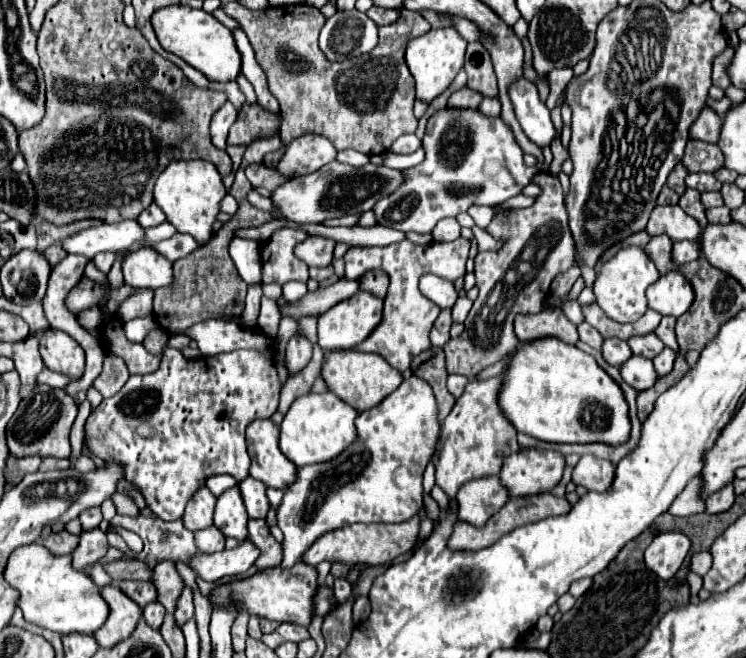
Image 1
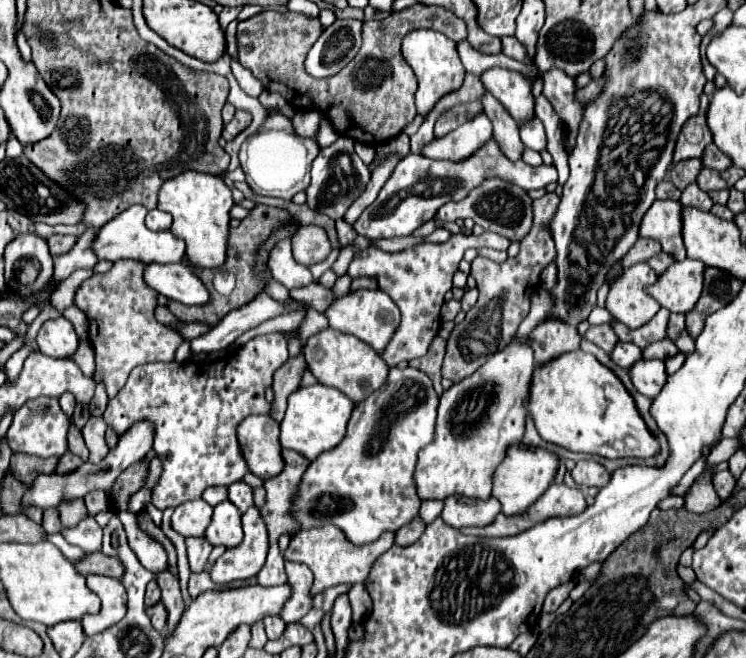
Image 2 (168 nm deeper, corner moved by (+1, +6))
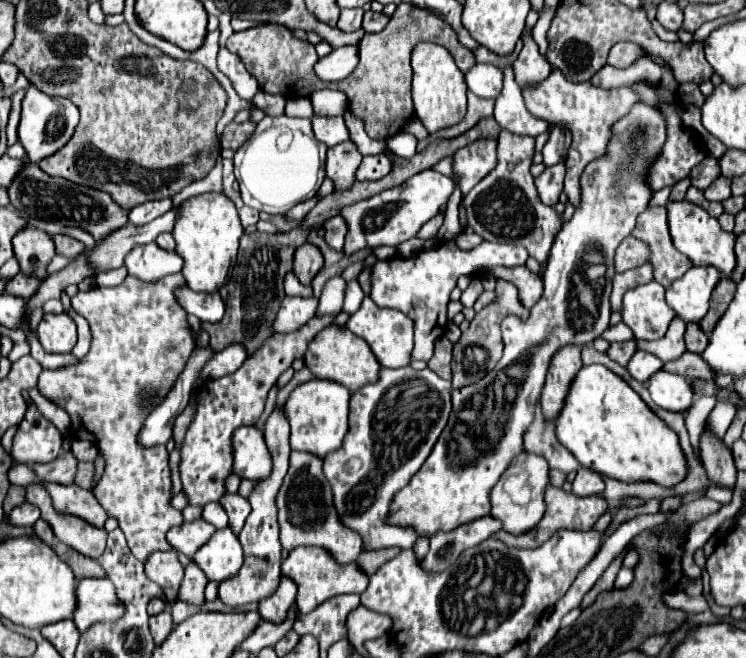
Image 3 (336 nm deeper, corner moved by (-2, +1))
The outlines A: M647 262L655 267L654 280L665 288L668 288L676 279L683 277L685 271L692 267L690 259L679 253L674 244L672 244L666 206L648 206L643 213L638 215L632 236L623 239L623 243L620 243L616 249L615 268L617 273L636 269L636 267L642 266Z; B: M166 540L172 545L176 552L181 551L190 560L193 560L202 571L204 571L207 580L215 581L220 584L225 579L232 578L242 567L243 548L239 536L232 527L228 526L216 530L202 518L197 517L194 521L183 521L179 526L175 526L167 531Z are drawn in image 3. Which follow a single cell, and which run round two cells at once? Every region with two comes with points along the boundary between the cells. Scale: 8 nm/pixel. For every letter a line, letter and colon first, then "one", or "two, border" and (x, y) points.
A: two, border (632, 236), (643, 240), (648, 245), (650, 252), (648, 256), (649, 261)
B: two, border (217, 530), (191, 557), (192, 559)

